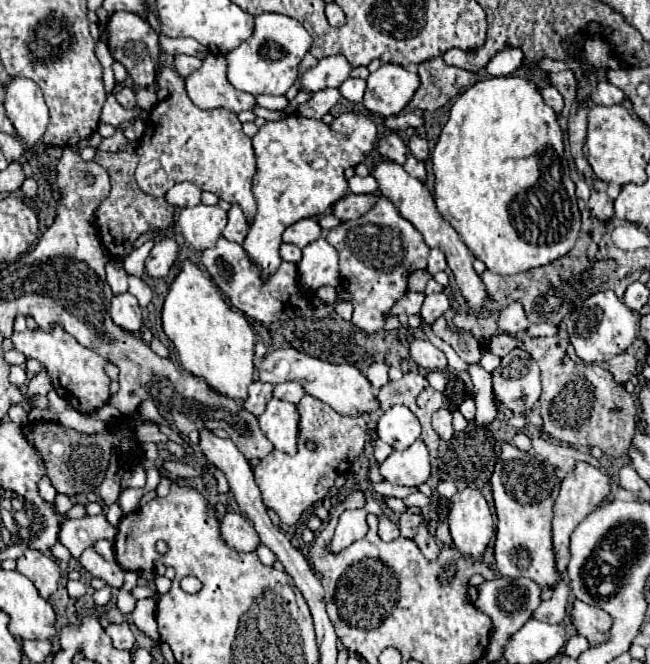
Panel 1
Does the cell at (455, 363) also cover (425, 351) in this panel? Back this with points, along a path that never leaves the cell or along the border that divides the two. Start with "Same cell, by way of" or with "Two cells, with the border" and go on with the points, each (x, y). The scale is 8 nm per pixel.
Two cells, with the border (427, 339), (430, 340), (430, 342), (432, 342), (432, 344), (434, 344), (436, 348), (439, 348), (442, 352), (444, 352), (448, 361), (447, 371)

